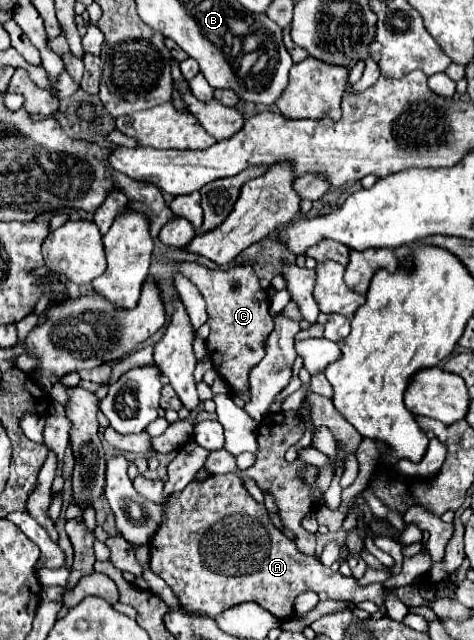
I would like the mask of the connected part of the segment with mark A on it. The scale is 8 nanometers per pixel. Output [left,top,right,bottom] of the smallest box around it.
[150,472,384,618]

